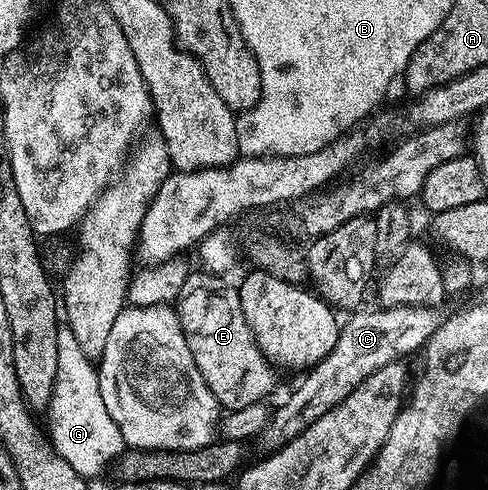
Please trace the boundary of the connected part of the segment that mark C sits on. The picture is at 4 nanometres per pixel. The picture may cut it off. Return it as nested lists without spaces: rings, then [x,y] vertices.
[[[425,305],[408,307],[376,308],[376,310],[353,311],[347,321],[339,327],[336,346],[325,358],[309,369],[308,376],[291,394],[283,408],[274,412],[274,420],[290,430],[291,435],[299,434],[312,422],[324,415],[335,405],[352,396],[354,390],[366,377],[394,360],[417,350],[421,351],[427,340],[435,334],[438,320]]]

